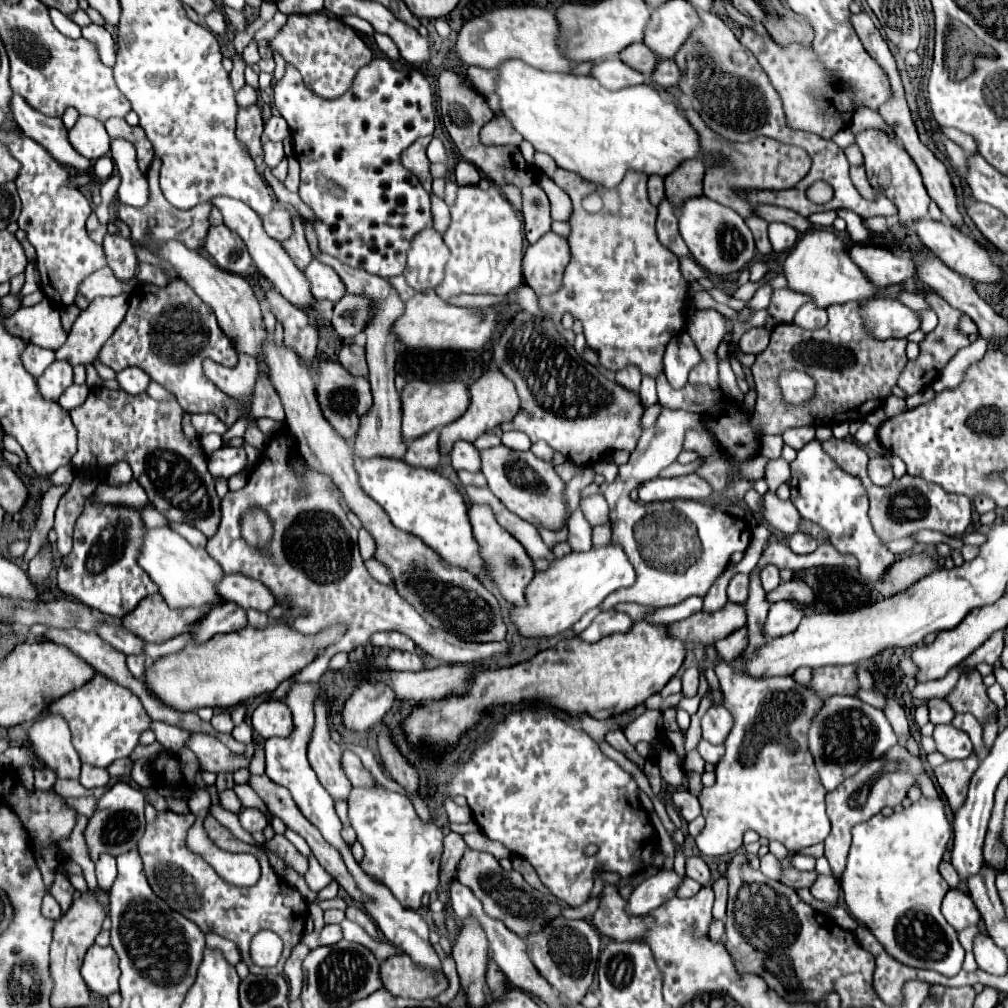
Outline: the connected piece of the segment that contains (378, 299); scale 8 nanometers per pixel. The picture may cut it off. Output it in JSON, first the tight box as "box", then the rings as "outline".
{"box":[318,253,406,459],"outline":[[[320,253],[318,259],[326,265],[330,265],[342,283],[346,285],[346,293],[352,295],[364,295],[370,299],[370,321],[364,329],[366,335],[366,359],[368,359],[368,369],[370,369],[370,385],[372,385],[372,395],[374,395],[374,405],[366,417],[362,417],[362,425],[358,431],[358,437],[354,439],[354,449],[360,457],[398,457],[402,459],[406,453],[406,445],[402,441],[402,431],[400,431],[400,419],[402,419],[402,401],[400,393],[394,387],[394,361],[396,361],[396,333],[392,331],[392,325],[396,323],[398,317],[404,315],[404,301],[400,295],[394,291],[390,281],[380,279],[376,275],[370,275],[362,269],[354,269],[348,265],[342,265],[338,259]]]}

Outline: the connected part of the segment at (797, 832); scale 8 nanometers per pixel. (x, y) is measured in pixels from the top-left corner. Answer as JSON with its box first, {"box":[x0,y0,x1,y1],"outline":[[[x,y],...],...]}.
{"box":[696,661,830,857],"outline":[[[720,661],[716,665],[716,675],[724,693],[724,707],[734,717],[734,727],[724,741],[726,753],[716,765],[716,783],[702,789],[698,801],[702,805],[702,815],[706,827],[696,837],[696,845],[702,855],[718,857],[738,851],[742,845],[742,835],[748,829],[754,829],[760,837],[780,841],[788,851],[798,851],[816,843],[822,843],[830,833],[830,821],[826,815],[826,789],[818,781],[818,771],[814,769],[810,751],[806,749],[806,729],[810,725],[810,713],[822,705],[820,697],[814,697],[814,691],[794,683],[788,677],[754,677],[748,671],[734,671],[730,665]]]}

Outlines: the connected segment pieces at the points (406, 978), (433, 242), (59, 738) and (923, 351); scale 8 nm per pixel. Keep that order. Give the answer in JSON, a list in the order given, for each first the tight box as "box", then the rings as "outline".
[{"box":[382,953,448,999],"outline":[[[396,953],[382,963],[382,983],[396,997],[410,997],[410,999],[436,999],[440,993],[448,989],[448,977],[444,975],[444,971],[430,971],[414,963],[408,953]]]},{"box":[404,229,450,291],"outline":[[[424,229],[412,239],[408,251],[408,265],[404,277],[416,291],[436,287],[444,277],[444,265],[450,259],[450,249],[446,247],[442,235],[436,229]]]},{"box":[30,717,80,779],"outline":[[[42,717],[30,727],[30,743],[58,779],[80,779],[80,759],[62,717]]]},{"box":[898,295,970,395],"outline":[[[928,295],[926,297],[930,307],[936,311],[940,323],[938,327],[926,335],[926,339],[920,343],[920,355],[918,359],[914,361],[908,361],[900,379],[898,379],[898,385],[906,391],[906,395],[914,395],[920,391],[920,389],[925,389],[926,385],[932,384],[932,372],[939,372],[942,370],[942,367],[962,349],[962,347],[968,347],[970,345],[970,339],[962,333],[958,333],[956,329],[956,323],[960,319],[960,313],[956,309],[950,309],[950,305],[940,297],[940,295]]]}]

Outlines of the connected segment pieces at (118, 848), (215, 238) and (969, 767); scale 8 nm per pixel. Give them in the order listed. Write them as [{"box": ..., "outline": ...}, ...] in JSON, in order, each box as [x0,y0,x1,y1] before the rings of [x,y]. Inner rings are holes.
[{"box":[84,783,146,863],"outline":[[[116,783],[110,791],[106,791],[98,799],[96,811],[88,819],[88,825],[84,829],[84,839],[86,839],[88,855],[90,855],[90,859],[94,863],[98,861],[98,857],[102,853],[108,853],[108,855],[114,855],[116,857],[120,853],[126,853],[130,849],[136,849],[136,843],[142,837],[144,825],[146,825],[144,805],[146,805],[144,795],[138,789],[130,787],[128,783]]]},{"box":[206,225,252,273],"outline":[[[226,225],[210,227],[206,237],[206,251],[216,261],[218,267],[230,273],[244,273],[252,265],[250,253],[246,251],[244,241],[226,229]]]},{"box":[934,753,980,813],"outline":[[[972,753],[972,757],[968,757],[968,759],[947,760],[944,765],[934,767],[934,775],[938,779],[938,785],[944,791],[954,813],[962,807],[966,793],[968,793],[968,783],[979,765],[980,759],[976,757],[976,753]]]}]

